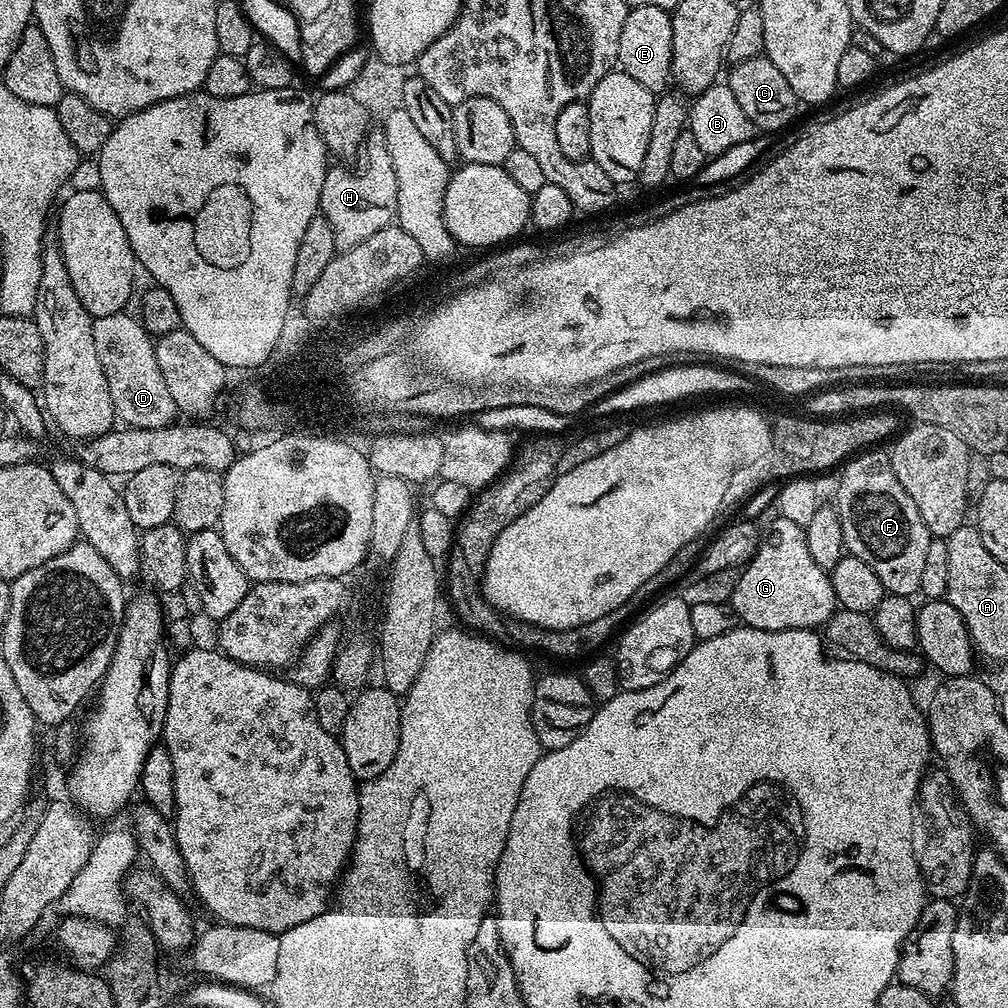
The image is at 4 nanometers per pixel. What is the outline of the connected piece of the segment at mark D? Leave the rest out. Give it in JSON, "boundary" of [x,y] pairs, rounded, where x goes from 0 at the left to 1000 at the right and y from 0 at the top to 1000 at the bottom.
{"boundary":[[[122,309],[112,313],[94,314],[91,319],[93,344],[97,346],[101,367],[105,367],[105,383],[109,383],[109,395],[113,399],[116,418],[129,425],[160,425],[176,416],[175,400],[173,395],[169,395],[169,387],[165,387],[165,375],[161,375],[161,367],[157,367],[152,334],[134,313],[127,313],[126,309]]]}

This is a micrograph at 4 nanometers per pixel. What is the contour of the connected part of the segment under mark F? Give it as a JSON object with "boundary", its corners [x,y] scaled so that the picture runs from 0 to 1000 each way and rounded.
{"boundary":[[[873,446],[846,451],[832,465],[827,503],[835,518],[840,551],[855,554],[871,569],[878,588],[905,593],[912,588],[919,545],[927,533],[915,518],[911,502],[903,498],[903,490],[895,486],[895,478],[885,469],[882,449],[869,447]]]}

